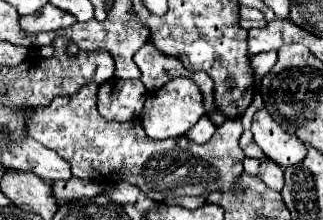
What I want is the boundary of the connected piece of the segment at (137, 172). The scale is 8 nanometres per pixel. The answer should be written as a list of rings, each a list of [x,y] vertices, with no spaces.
[[[98,85],[82,87],[72,97],[56,97],[46,107],[20,107],[28,135],[44,147],[54,149],[70,163],[72,175],[80,179],[98,181],[114,179],[128,181],[144,191],[154,201],[166,201],[182,195],[204,195],[212,191],[230,191],[242,173],[244,153],[240,149],[242,123],[240,119],[226,119],[216,129],[208,143],[194,143],[186,135],[176,139],[154,141],[144,133],[138,117],[130,121],[106,121],[96,109]]]

